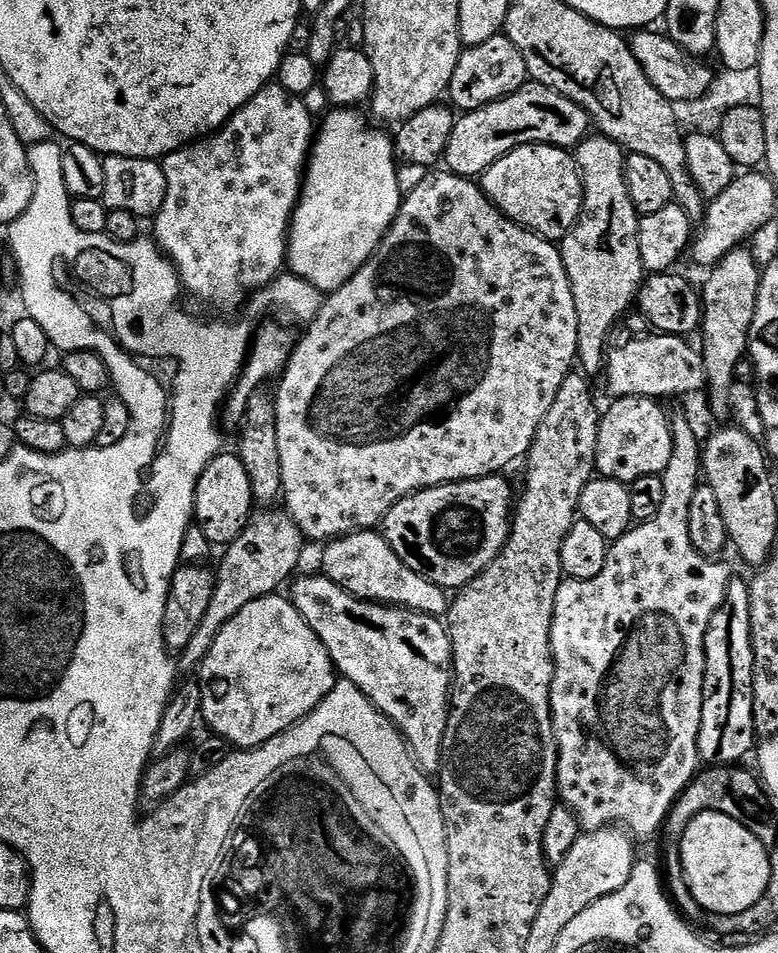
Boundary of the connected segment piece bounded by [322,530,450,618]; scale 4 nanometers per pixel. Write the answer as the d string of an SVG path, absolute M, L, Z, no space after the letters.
M376 530L349 532L346 536L337 536L327 545L322 561L323 575L330 582L342 586L351 596L359 600L368 600L371 604L387 604L394 608L407 608L410 612L421 612L437 618L447 613L450 603L445 589L434 582L422 578L422 574L414 574L398 554Z

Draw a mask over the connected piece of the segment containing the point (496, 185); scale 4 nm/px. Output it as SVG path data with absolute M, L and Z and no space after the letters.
M527 144L521 148L510 150L494 166L484 171L478 183L490 202L503 216L508 216L523 228L529 228L535 236L544 240L559 242L580 221L580 211L584 209L584 179L580 177L580 167L576 164L576 157L569 149L556 148L553 144Z

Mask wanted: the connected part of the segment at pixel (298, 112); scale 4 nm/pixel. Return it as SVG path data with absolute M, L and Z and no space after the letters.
M269 82L265 84L262 91L254 94L254 98L250 98L250 102L243 104L221 128L217 128L215 132L163 157L162 167L166 174L166 198L154 217L154 223L156 223L154 239L176 267L183 291L187 295L189 292L194 299L201 300L202 303L209 304L210 307L217 308L220 312L228 312L231 308L238 307L240 303L241 307L253 293L268 287L277 276L285 271L288 255L288 226L292 223L292 212L296 209L296 202L302 195L304 170L314 143L314 120L312 124L312 116L303 102L305 101L299 95L288 93L277 82Z

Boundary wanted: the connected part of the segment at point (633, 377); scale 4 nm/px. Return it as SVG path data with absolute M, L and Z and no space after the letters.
M624 328L613 331L606 348L606 363L602 373L608 379L609 397L646 396L688 396L705 387L704 357L688 345L683 336L668 336L644 328Z

